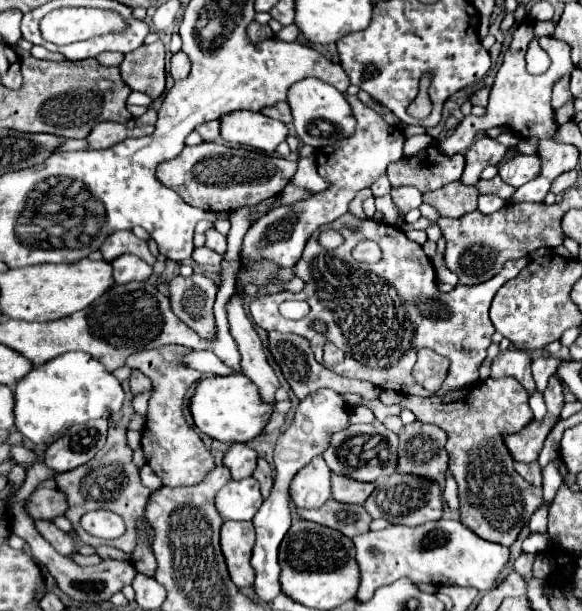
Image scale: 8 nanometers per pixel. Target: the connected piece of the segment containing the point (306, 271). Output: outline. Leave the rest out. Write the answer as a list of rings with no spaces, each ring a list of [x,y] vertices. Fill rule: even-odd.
[[[345,214],[343,218],[321,226],[307,240],[305,252],[295,264],[297,276],[307,282],[305,290],[299,294],[259,296],[251,304],[251,314],[255,324],[267,332],[277,330],[305,336],[321,364],[325,342],[335,344],[345,352],[343,364],[333,366],[335,374],[369,380],[379,388],[389,388],[399,394],[431,396],[431,392],[419,386],[413,378],[417,350],[431,348],[451,360],[449,374],[437,390],[437,394],[445,394],[455,386],[471,386],[479,382],[479,366],[487,356],[491,334],[495,332],[489,320],[491,300],[507,280],[515,278],[527,266],[527,262],[527,258],[505,262],[503,270],[495,278],[475,286],[459,286],[451,294],[445,294],[437,288],[435,268],[421,244],[409,240],[405,232],[395,226],[385,226],[383,222],[373,220],[359,222],[355,216]],[[327,228],[335,228],[343,234],[345,244],[341,248],[325,250],[317,244],[319,232]],[[363,238],[381,246],[383,258],[377,264],[361,264],[351,258],[351,250]],[[283,300],[307,300],[311,312],[303,320],[287,320],[279,314],[279,304]],[[315,320],[327,322],[329,332],[325,336],[311,330]]]

